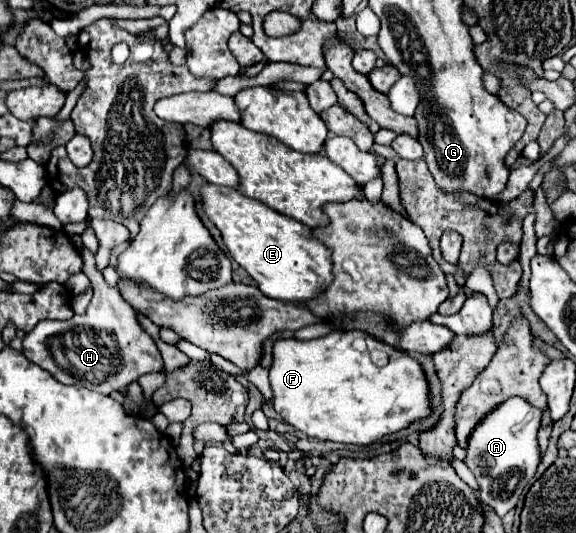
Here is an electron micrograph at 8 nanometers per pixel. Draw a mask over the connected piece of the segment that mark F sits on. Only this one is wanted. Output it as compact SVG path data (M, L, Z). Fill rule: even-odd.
M332 330L330 334L314 340L278 340L274 344L274 358L270 368L270 384L272 384L272 404L274 410L296 430L304 432L310 438L316 440L332 440L342 444L356 444L356 446L368 446L374 442L380 442L388 434L396 434L404 428L408 428L412 422L426 420L432 414L430 404L430 386L426 380L426 374L422 366L412 358L408 352L396 350L394 346L388 346L380 340L374 340L370 334L352 330L352 332L340 332ZM356 340L364 340L364 348L360 350ZM382 348L390 356L390 362L386 366L376 366L370 360L370 350Z

